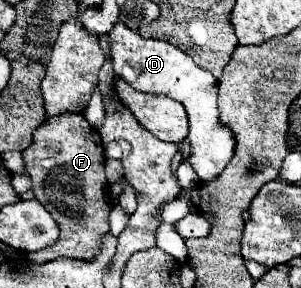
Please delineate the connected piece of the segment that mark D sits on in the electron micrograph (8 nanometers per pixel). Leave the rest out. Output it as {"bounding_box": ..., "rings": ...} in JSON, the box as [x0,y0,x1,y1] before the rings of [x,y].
{"bounding_box":[106,21,234,181],"rings":[[[120,21],[114,23],[112,31],[106,37],[116,77],[130,83],[136,91],[166,95],[184,105],[190,121],[190,165],[202,181],[214,179],[234,153],[234,135],[228,127],[220,125],[218,119],[218,79],[212,77],[212,73],[208,73],[206,69],[198,67],[180,47],[158,39],[142,39],[136,31]]]}

